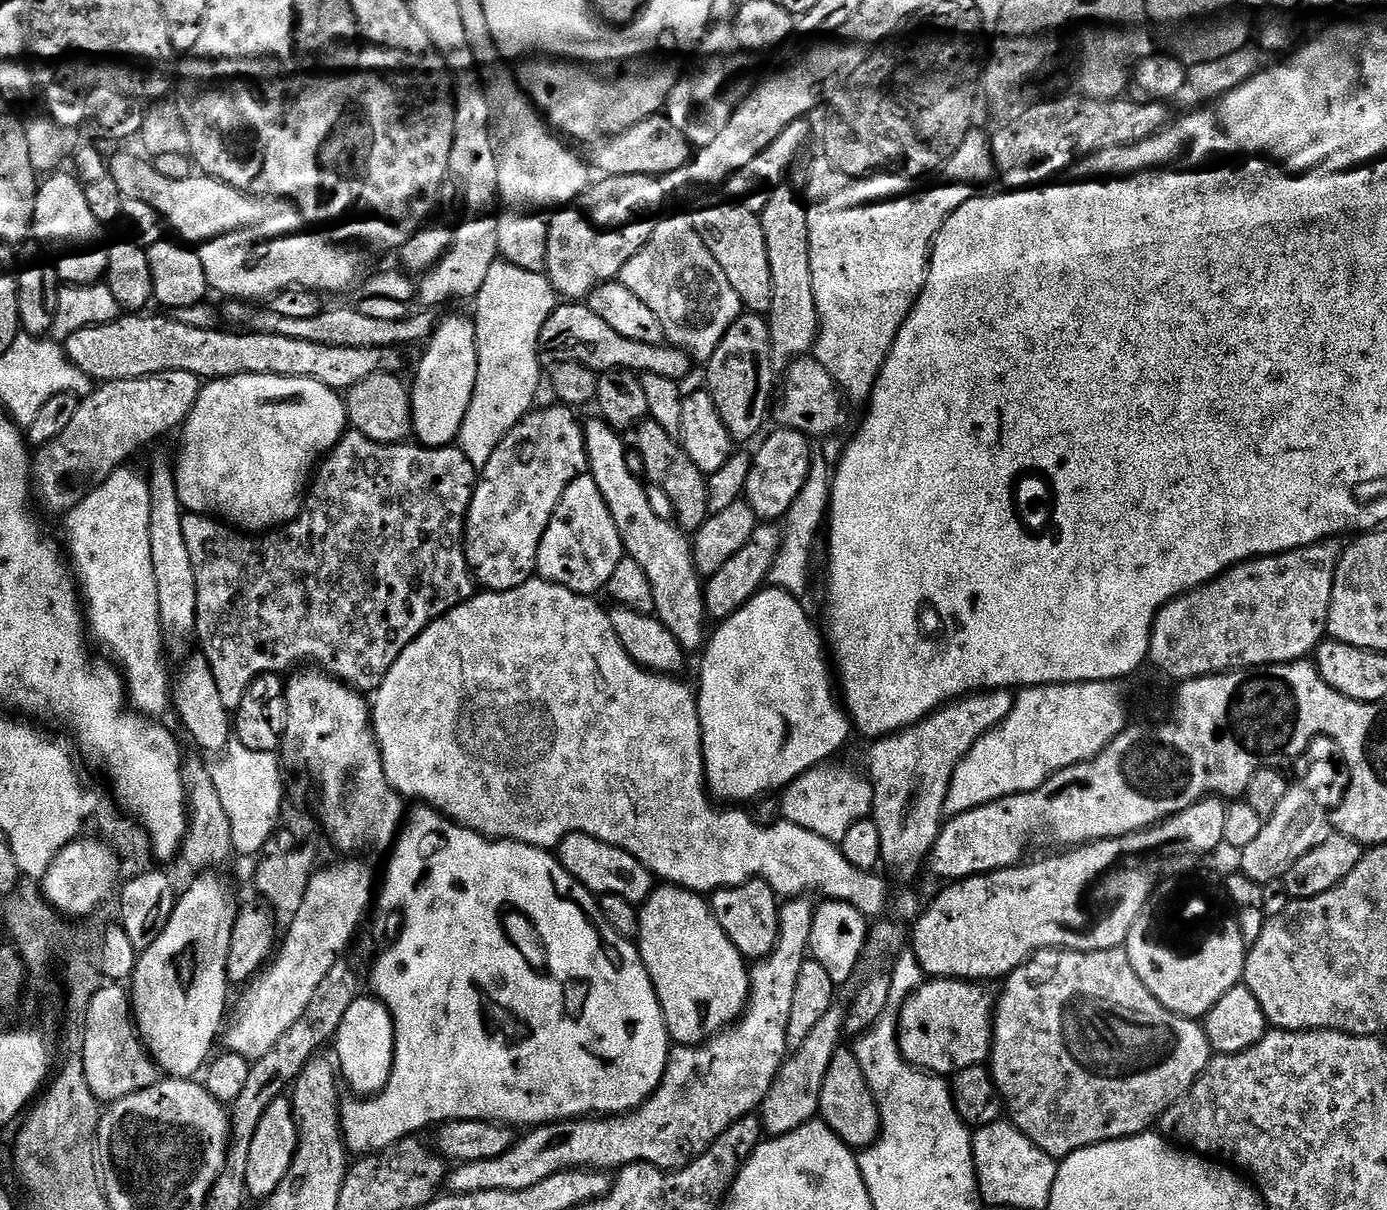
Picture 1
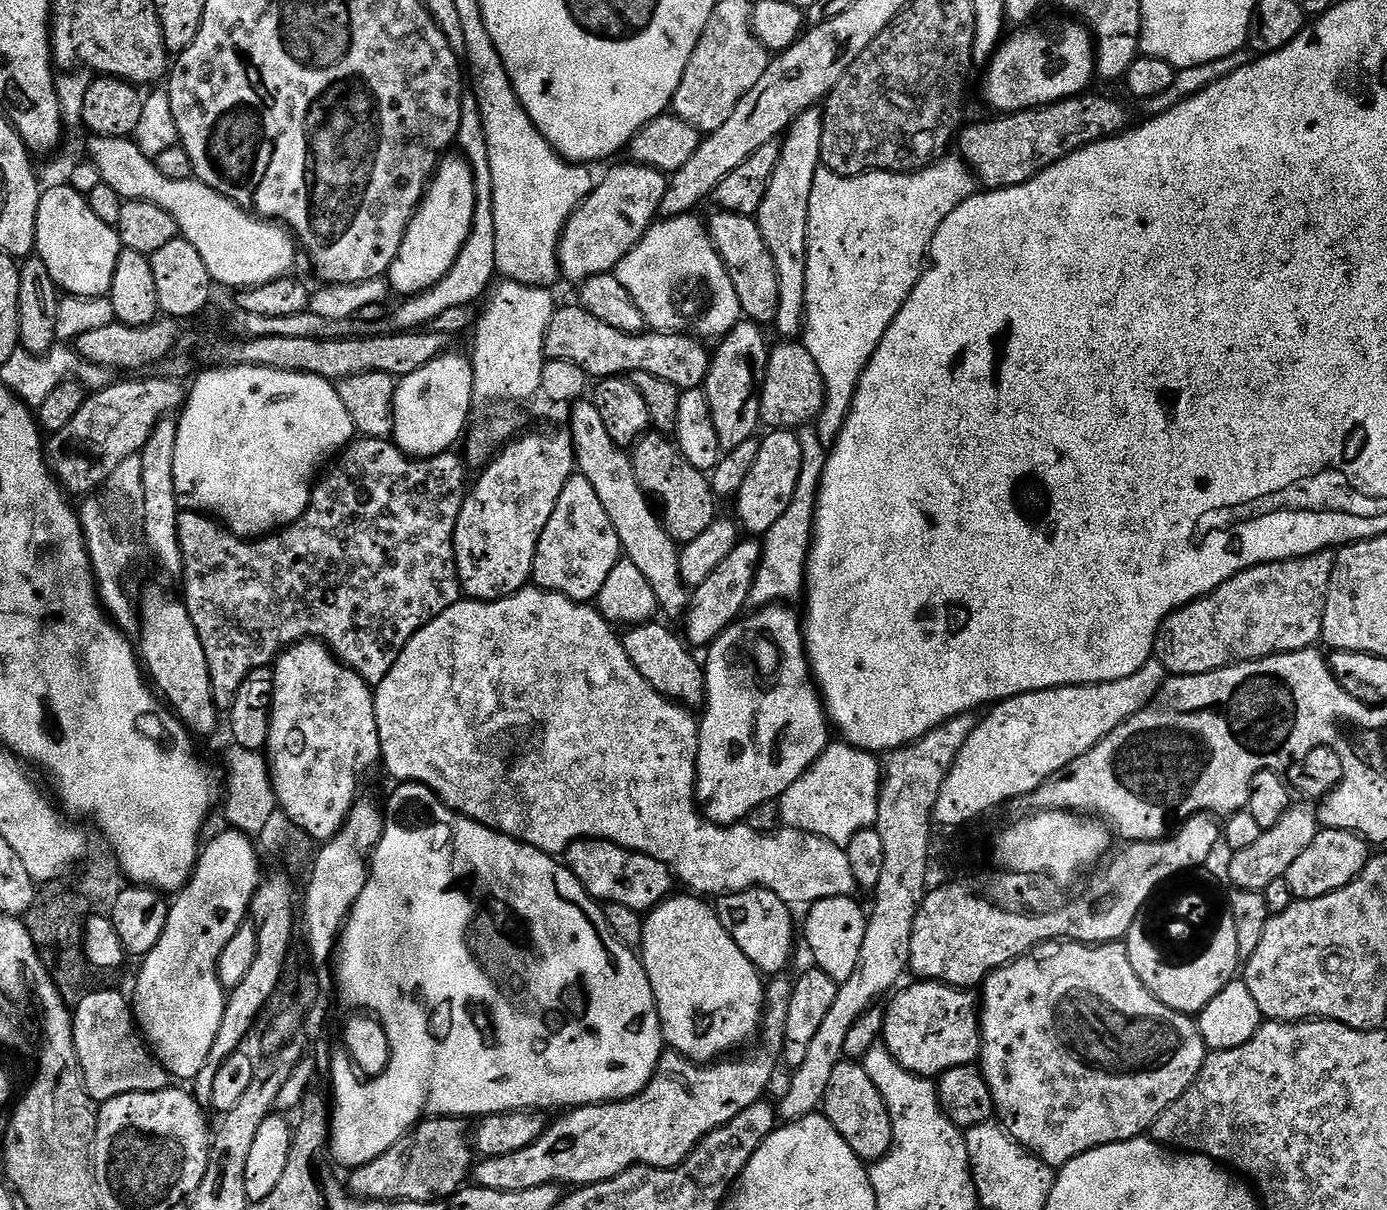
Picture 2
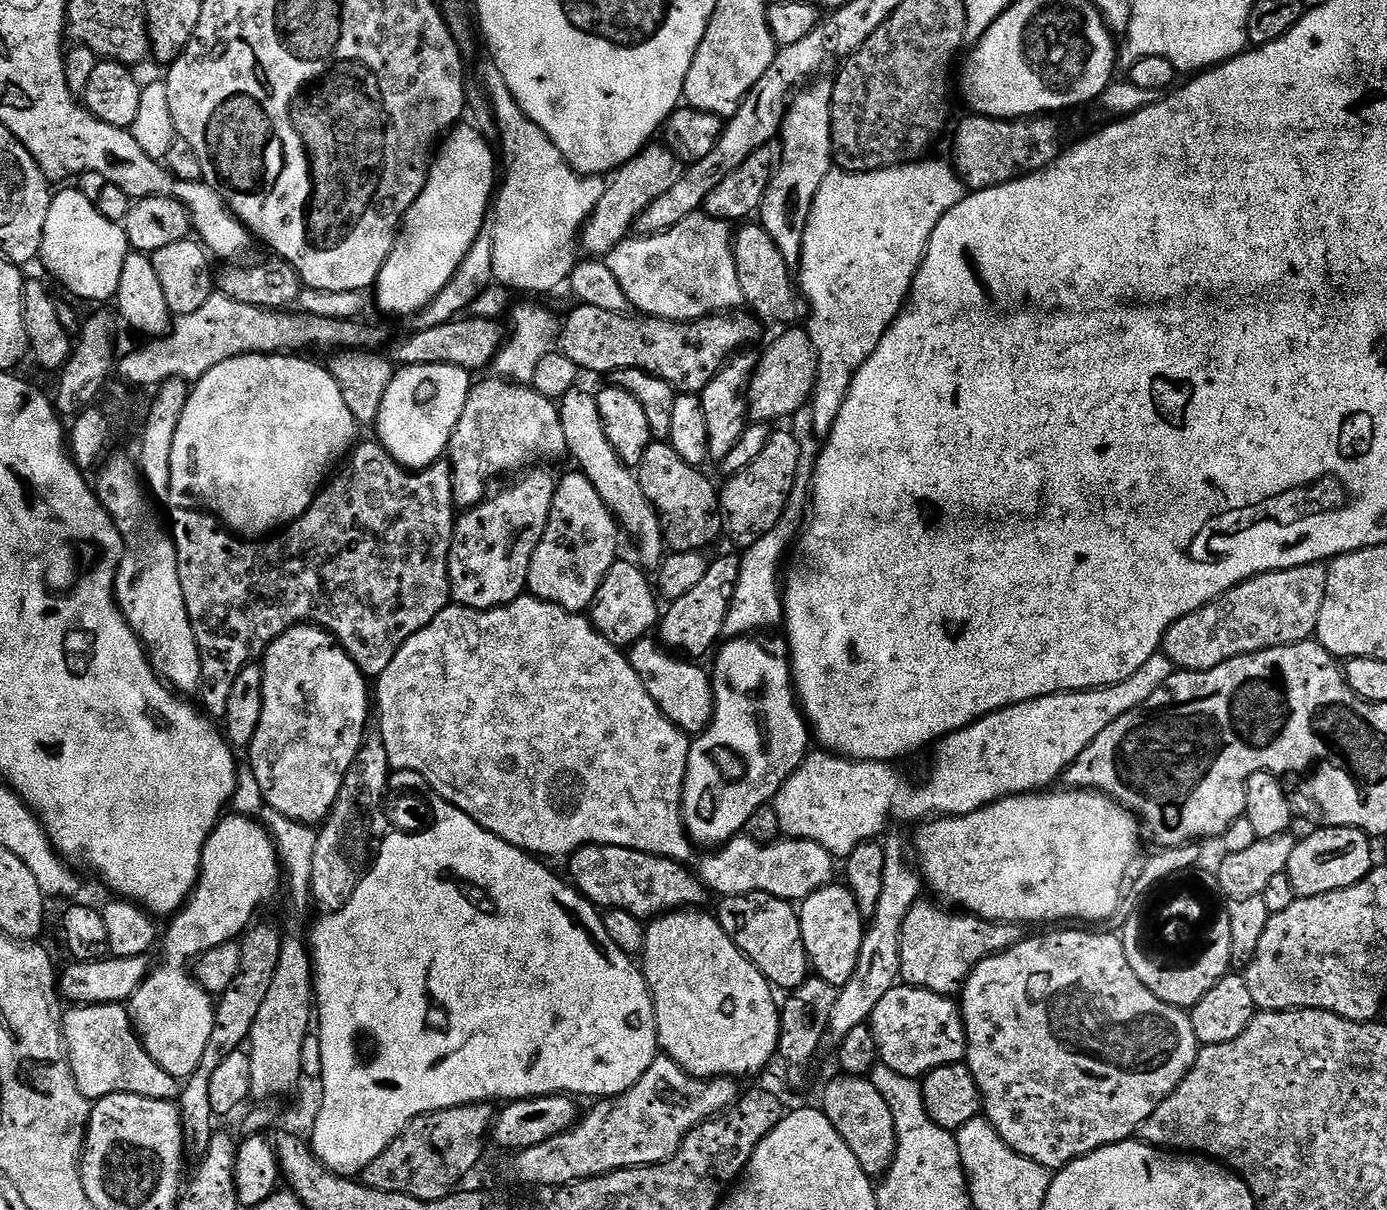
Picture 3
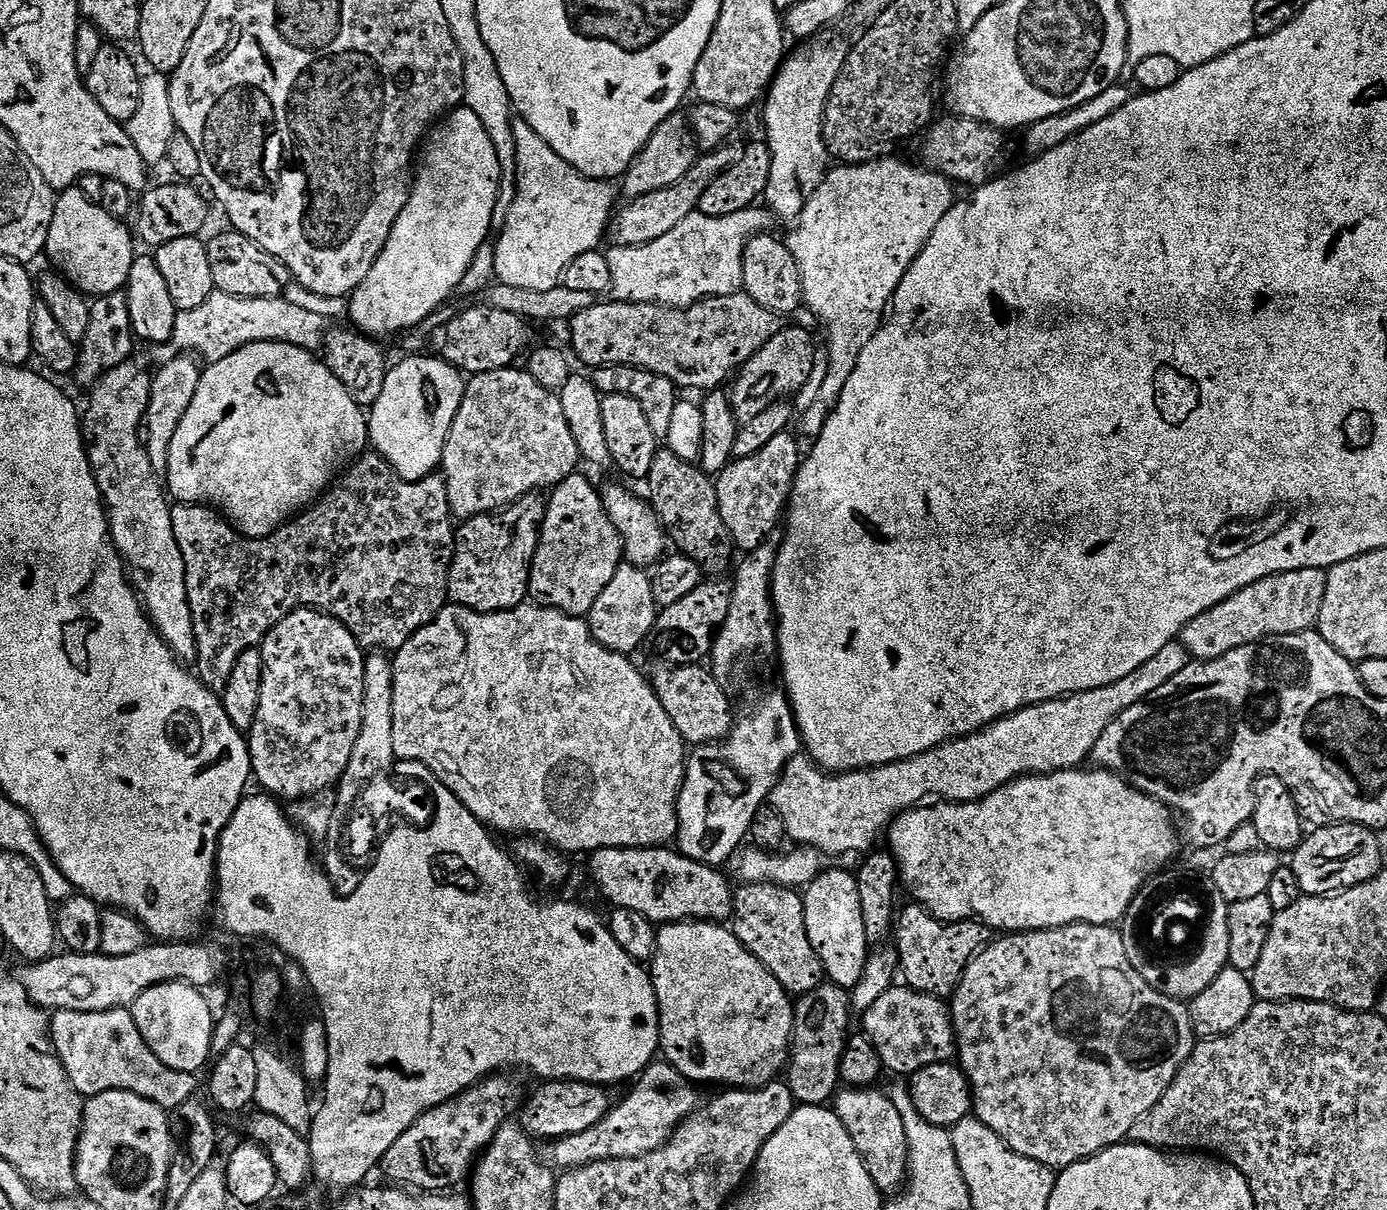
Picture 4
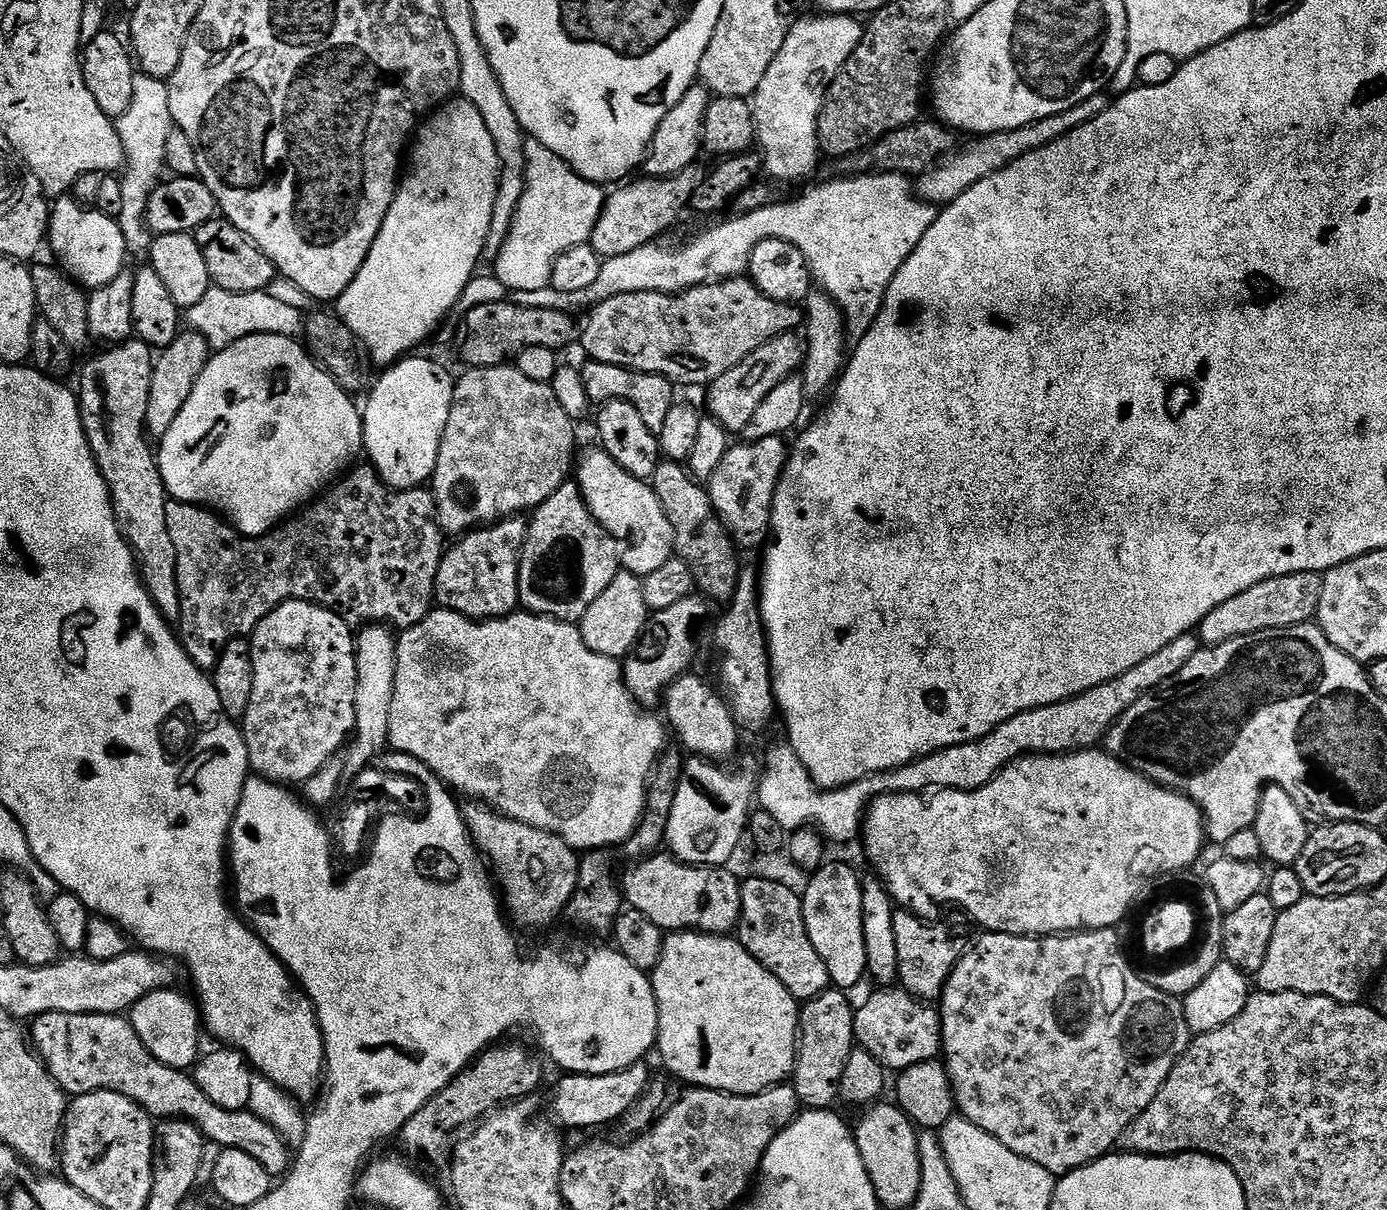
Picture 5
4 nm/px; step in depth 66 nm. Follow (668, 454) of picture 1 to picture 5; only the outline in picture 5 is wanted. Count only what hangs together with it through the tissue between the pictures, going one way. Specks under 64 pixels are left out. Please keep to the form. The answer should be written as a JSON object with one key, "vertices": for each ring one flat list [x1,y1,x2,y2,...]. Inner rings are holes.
{"vertices":[[680,462,660,463,658,470,652,475,650,485,657,494,670,526,673,527,675,555,682,562,686,562,699,595,712,602,730,601,738,586,742,562,736,557,738,545,718,518,707,487,701,481,695,480,687,467]]}

